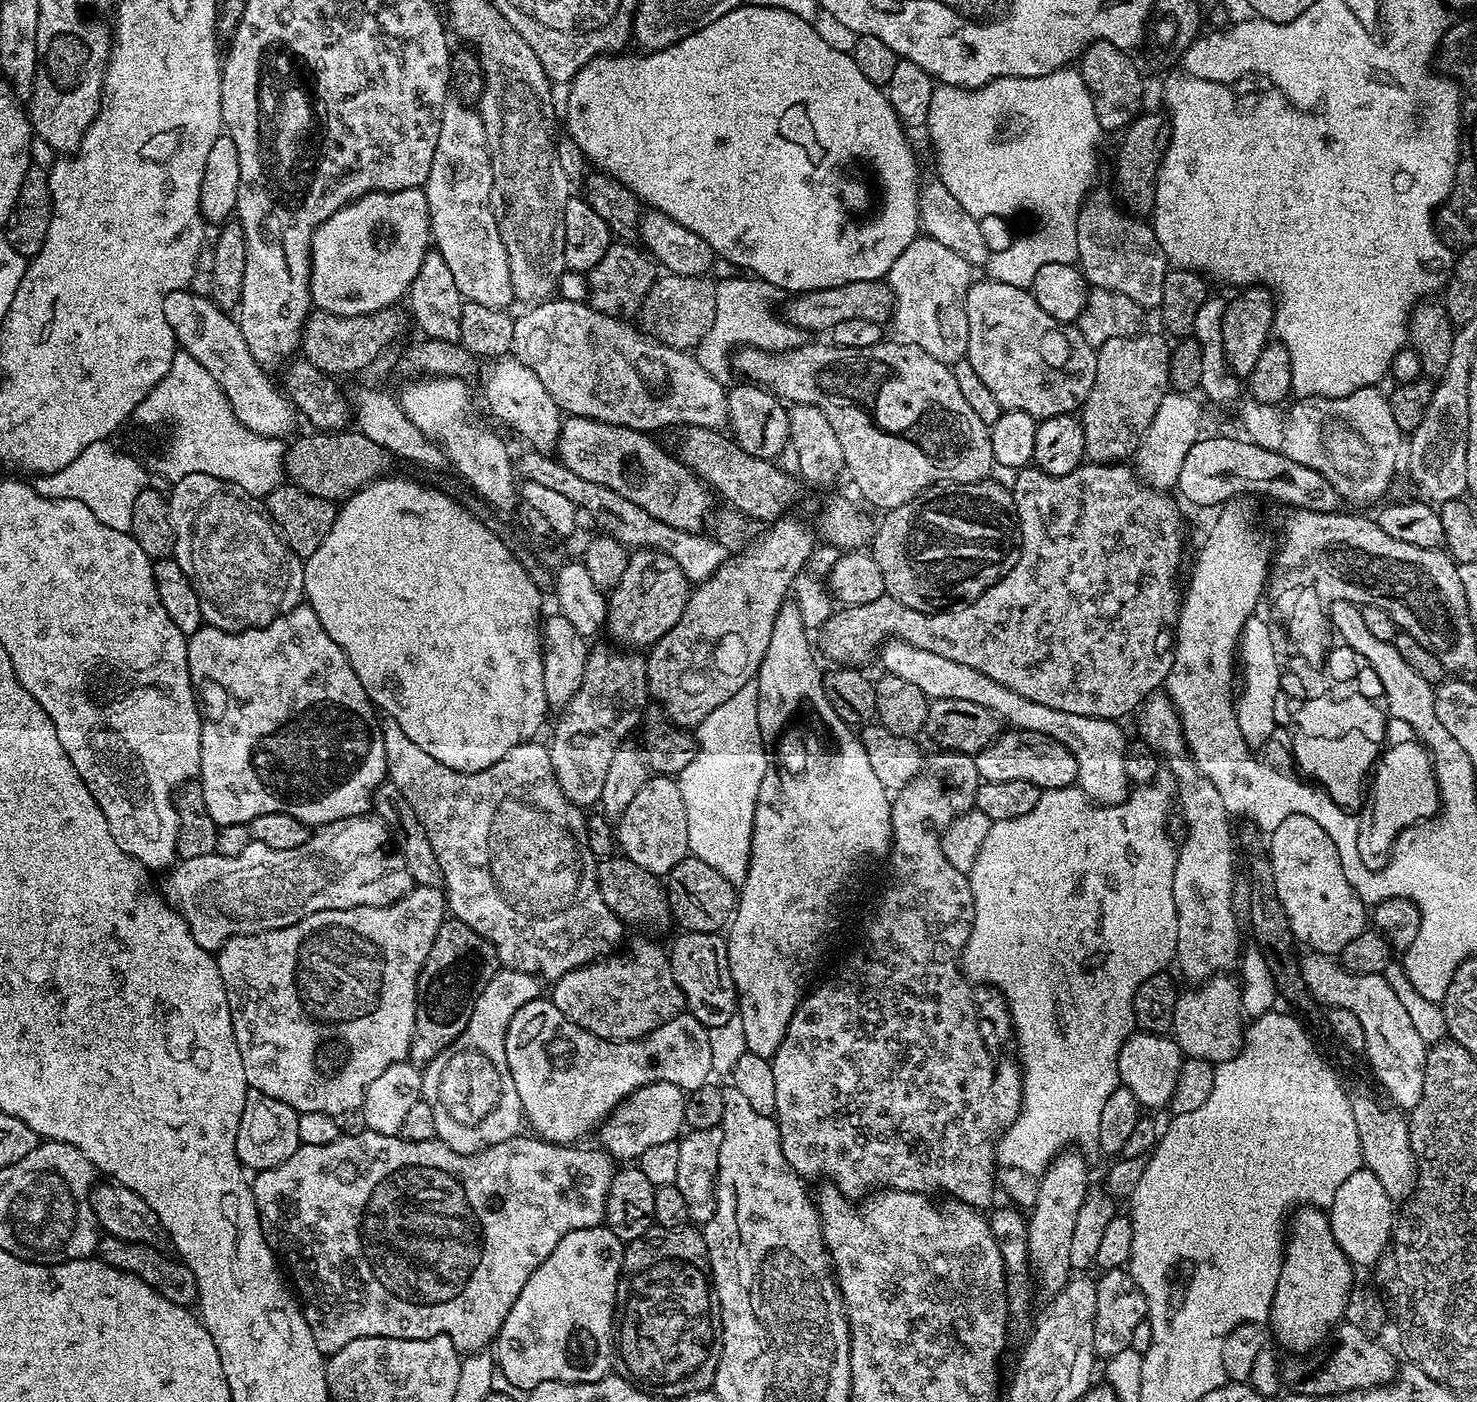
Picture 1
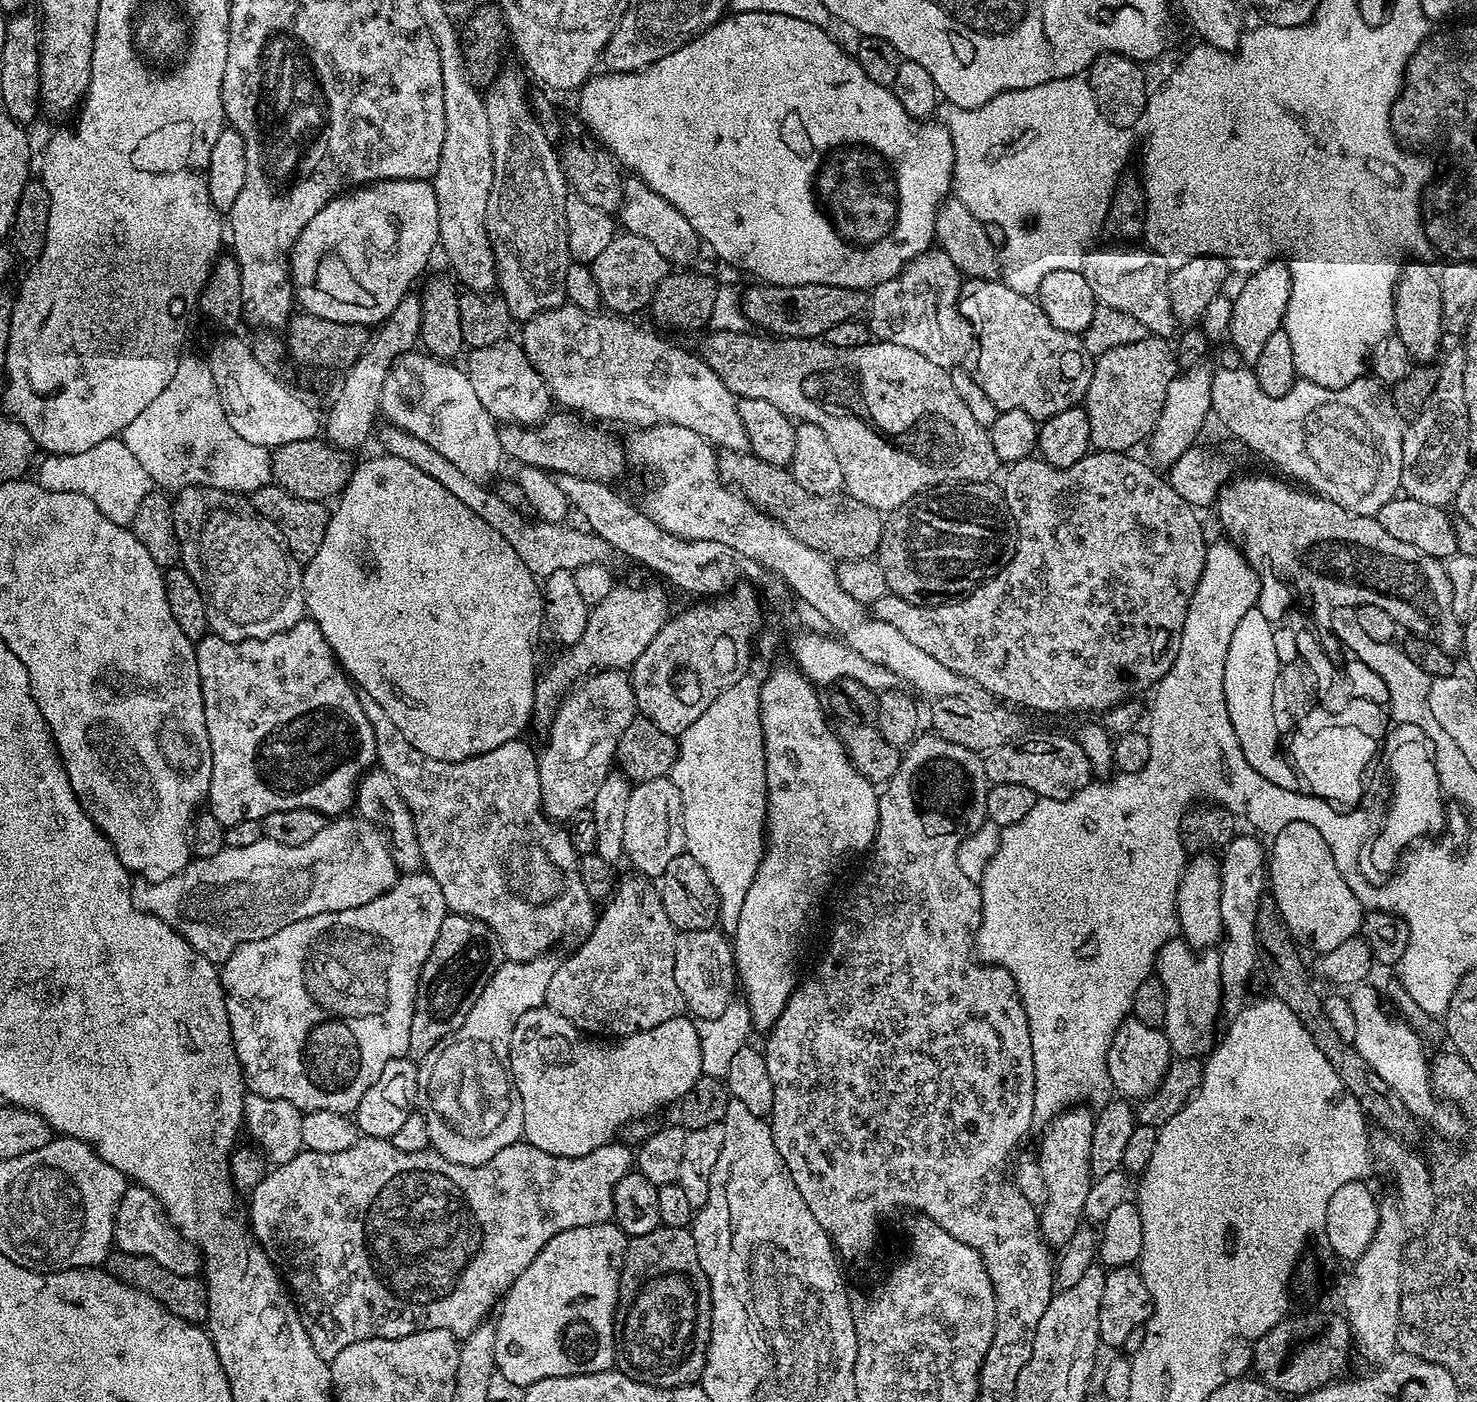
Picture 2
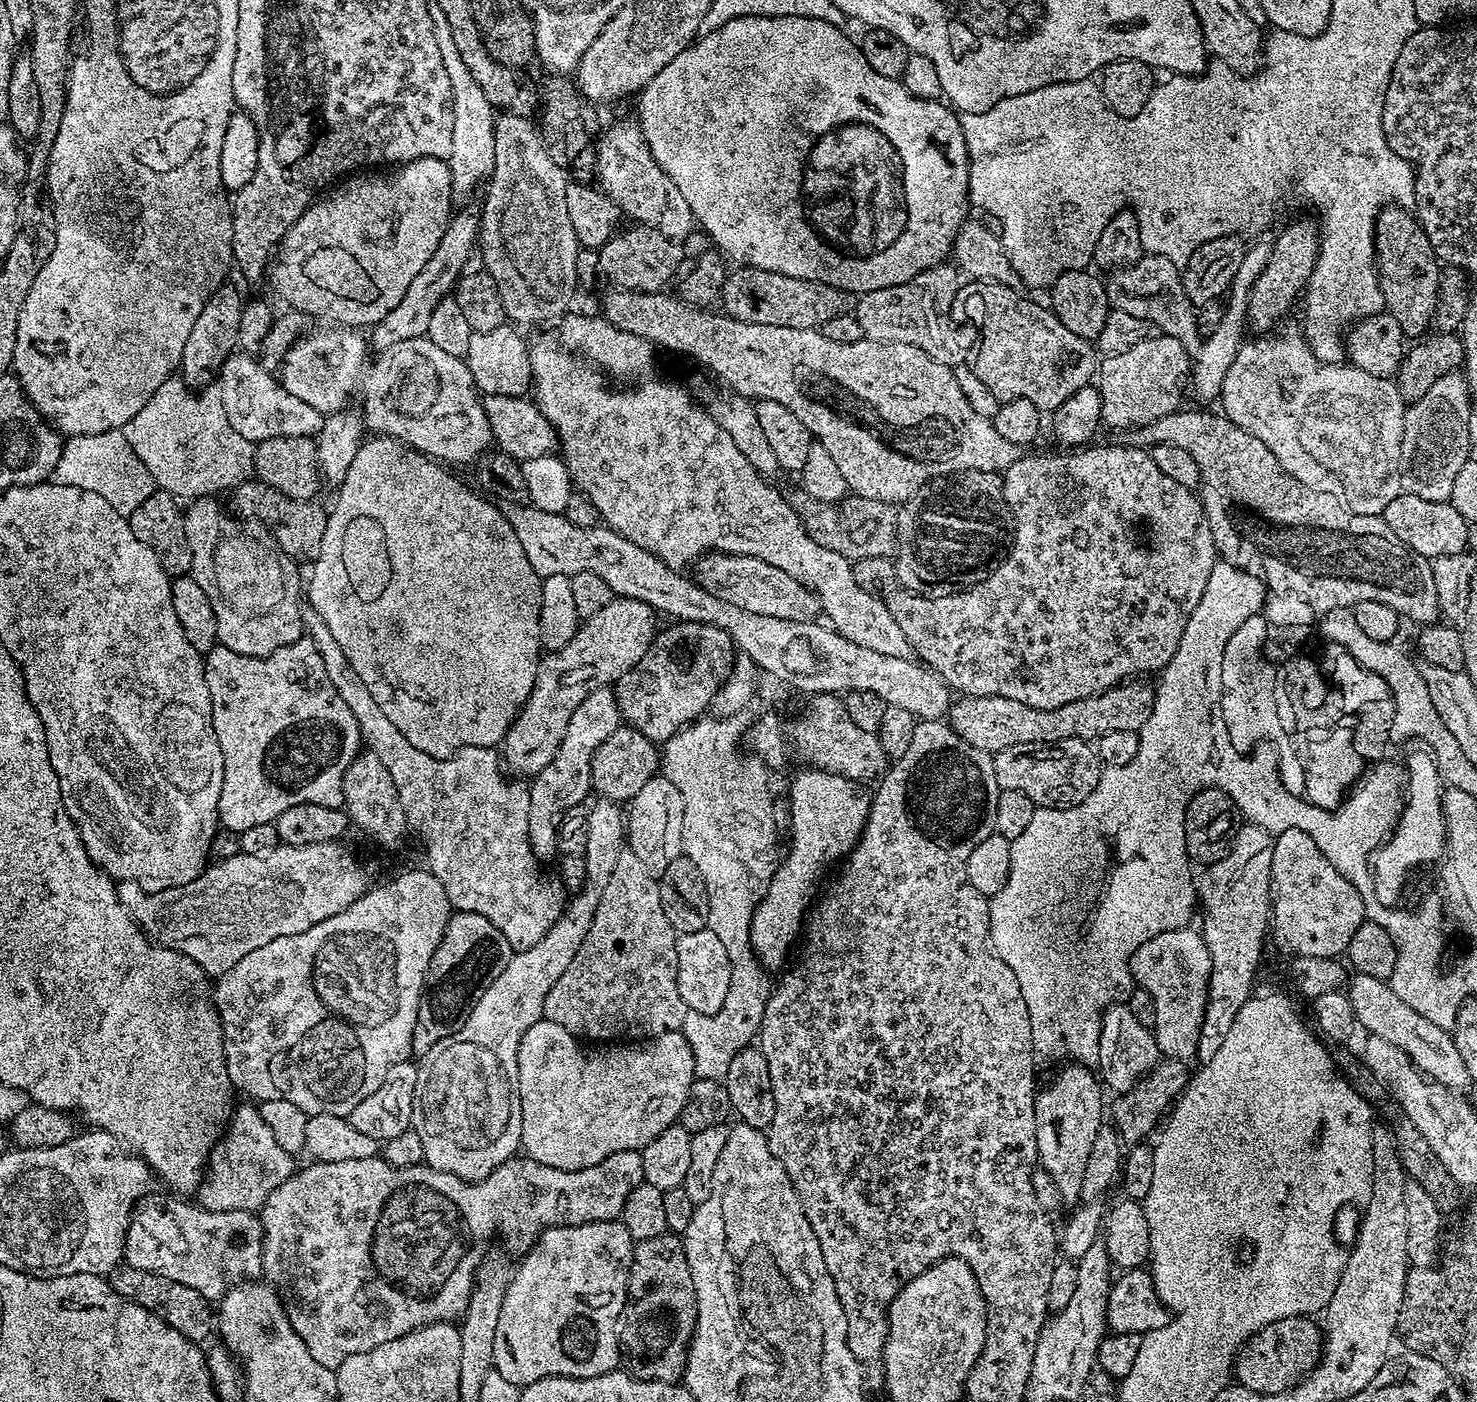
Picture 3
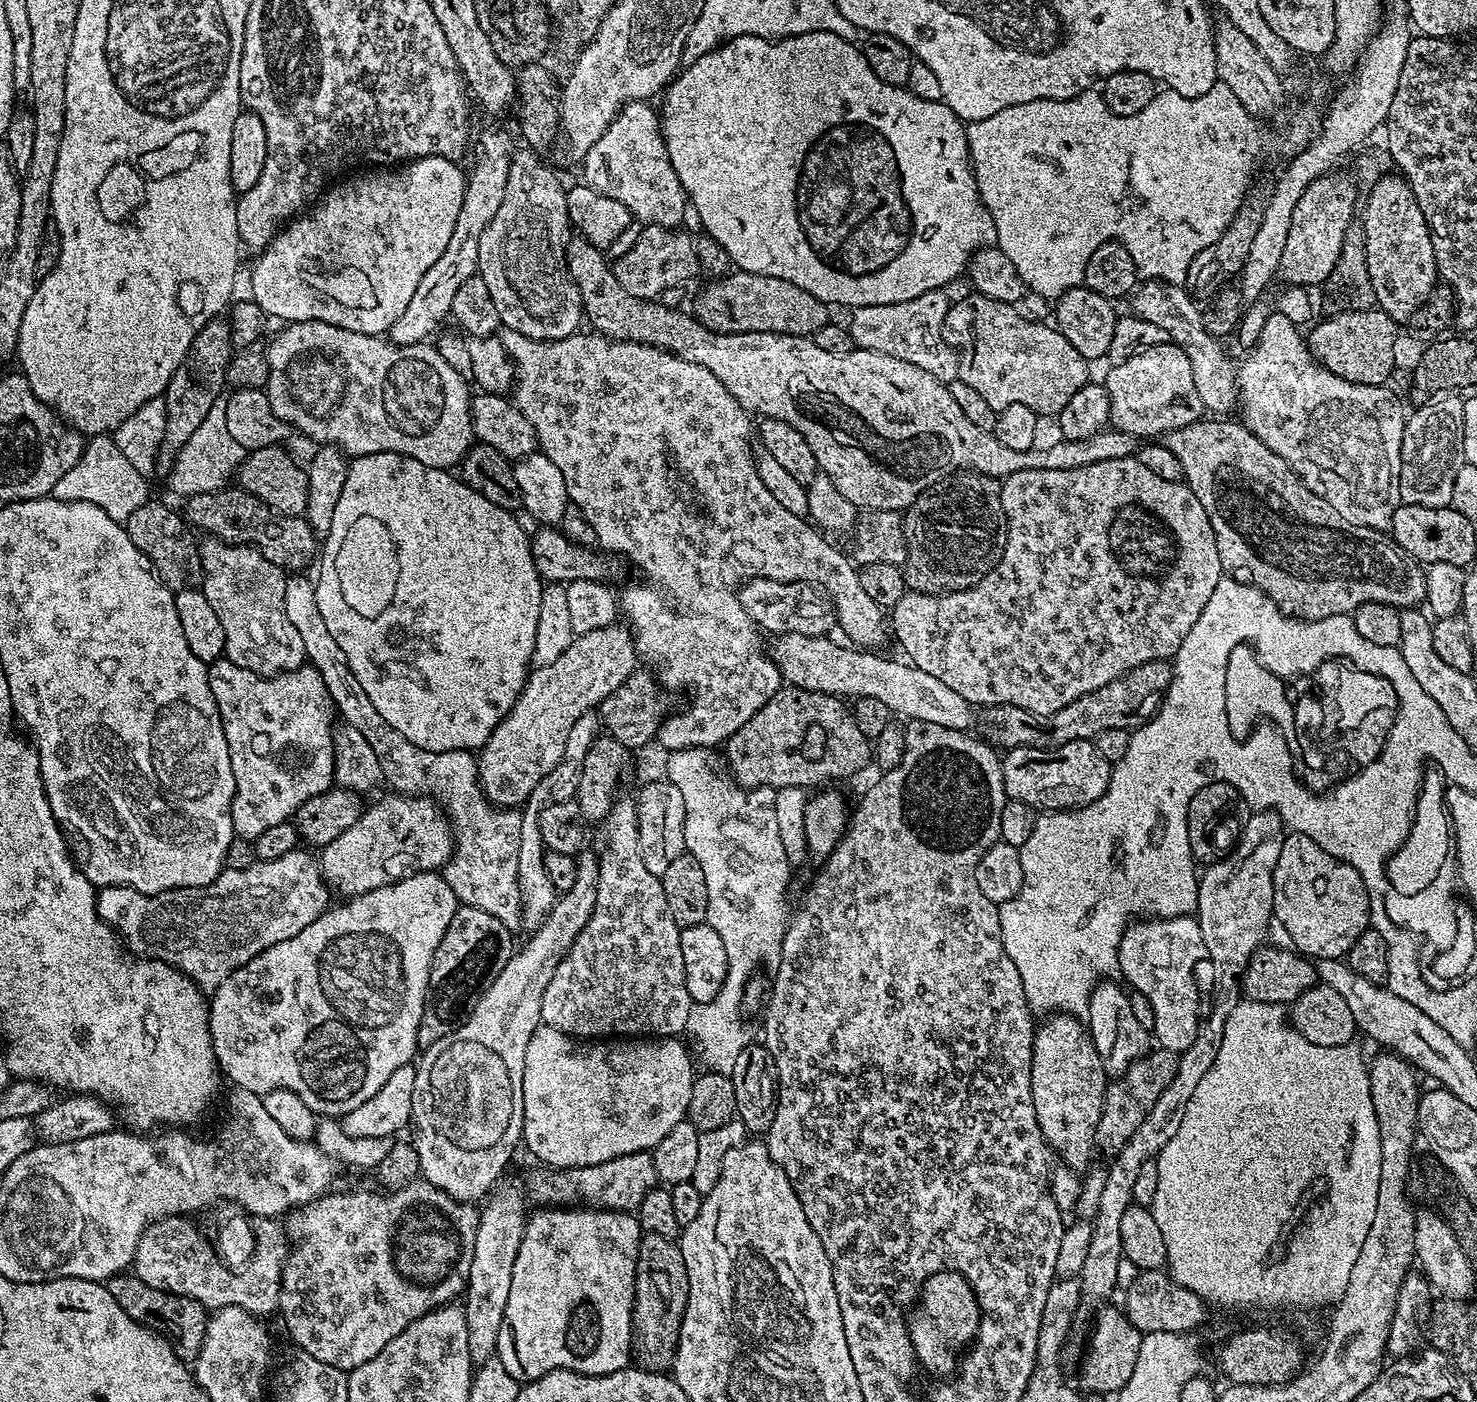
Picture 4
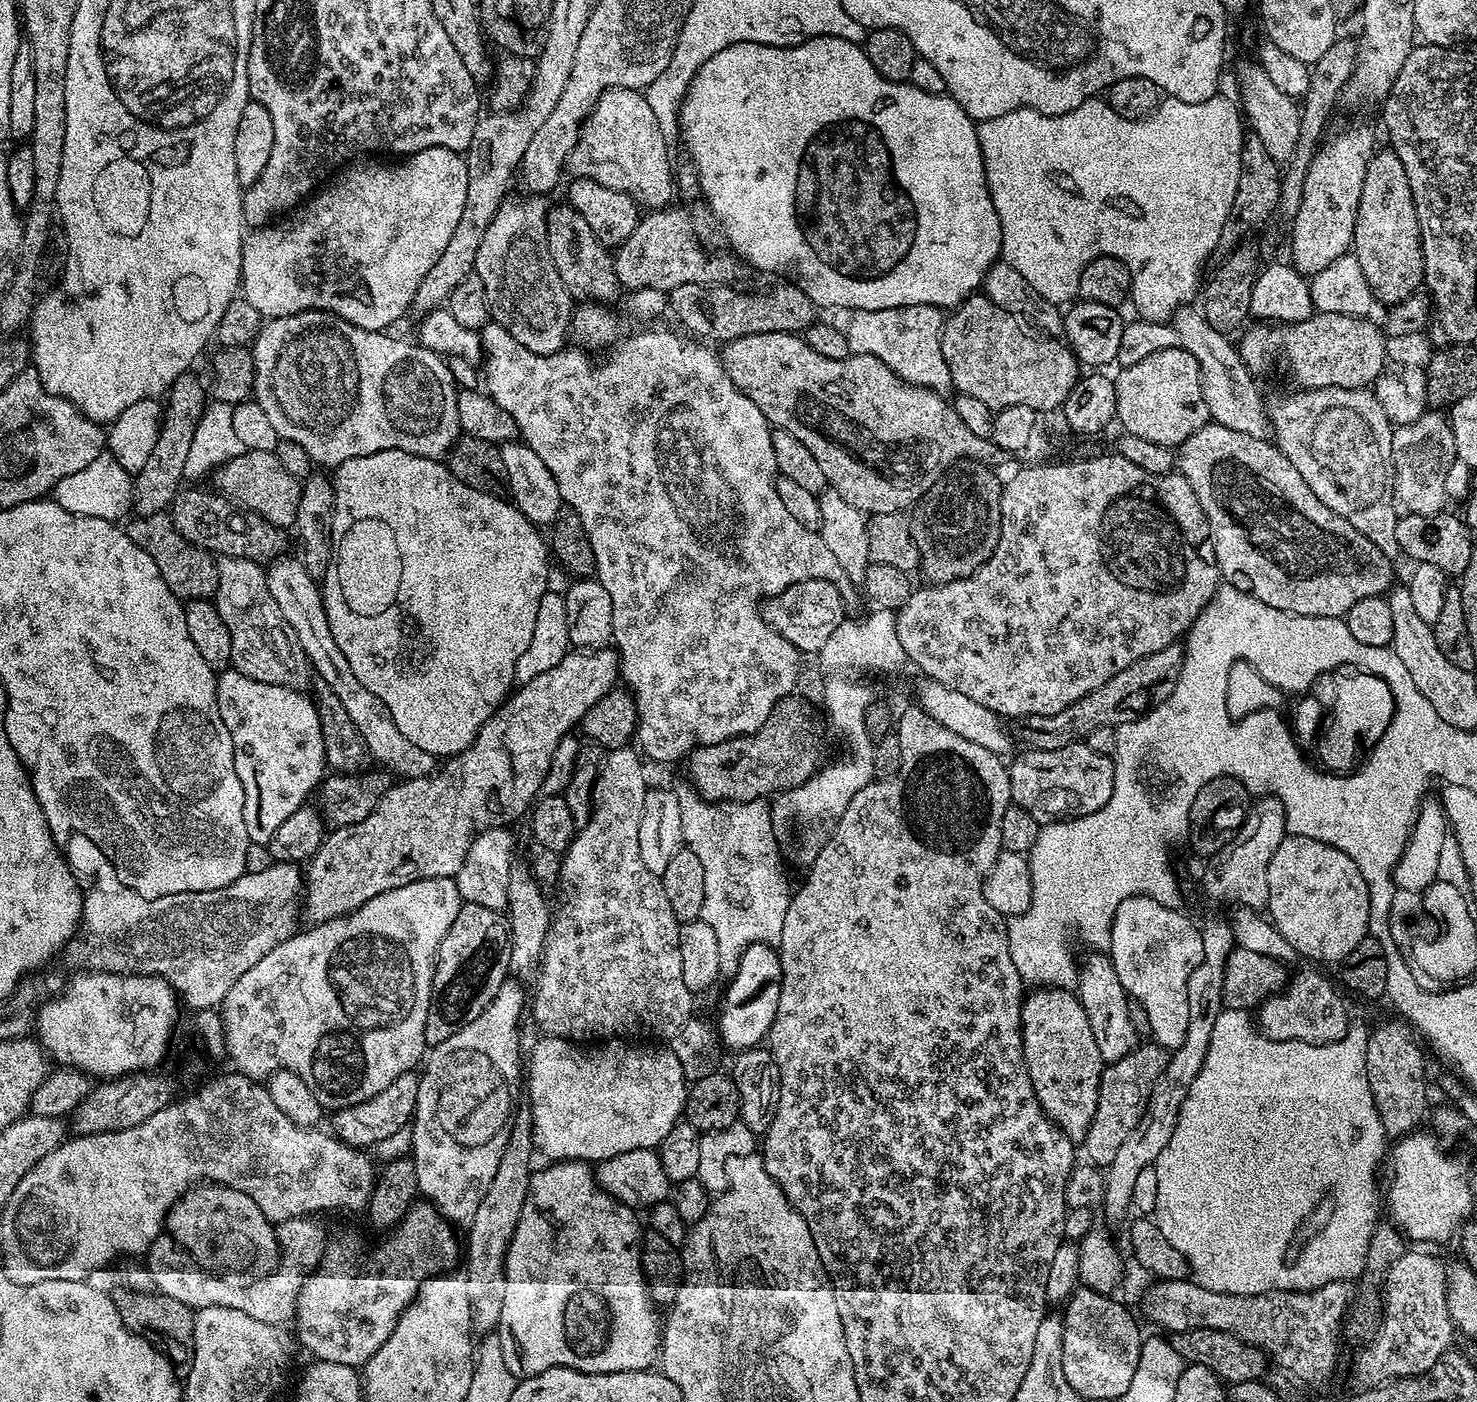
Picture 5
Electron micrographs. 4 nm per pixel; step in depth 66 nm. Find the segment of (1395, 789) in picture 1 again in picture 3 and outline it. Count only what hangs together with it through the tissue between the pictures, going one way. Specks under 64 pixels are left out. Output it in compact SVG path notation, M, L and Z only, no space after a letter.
M1417 753L1409 761L1409 774L1411 797L1409 797L1409 806L1404 815L1404 824L1400 825L1400 832L1396 833L1396 840L1391 841L1388 849L1380 852L1380 856L1376 856L1377 883L1384 884L1384 888L1380 888L1380 896L1388 896L1390 901L1392 901L1392 896L1396 896L1397 892L1400 891L1400 886L1405 883L1407 875L1424 866L1426 862L1429 862L1432 857L1437 856L1437 853L1444 849L1443 823L1441 823L1439 806L1439 783L1437 783L1435 765L1428 760L1428 756L1424 756L1424 753Z

